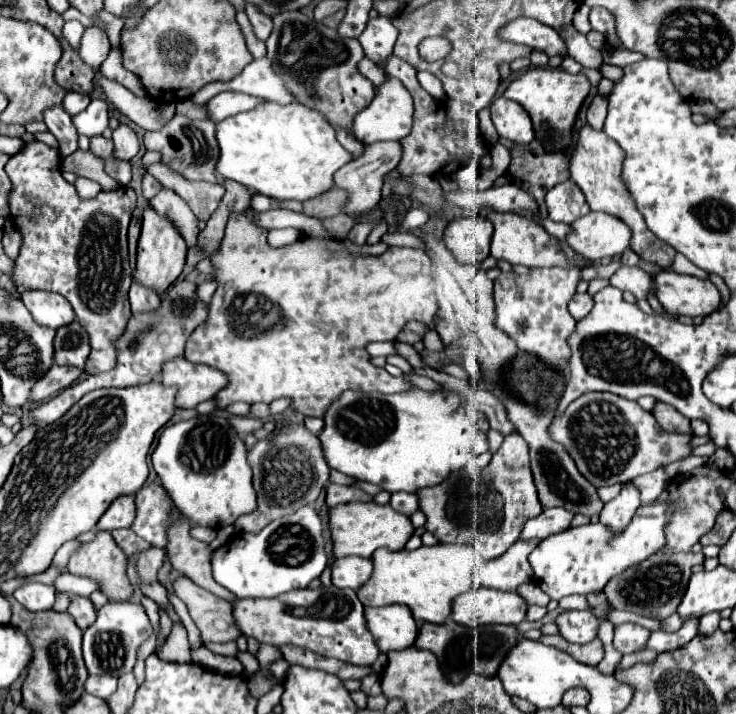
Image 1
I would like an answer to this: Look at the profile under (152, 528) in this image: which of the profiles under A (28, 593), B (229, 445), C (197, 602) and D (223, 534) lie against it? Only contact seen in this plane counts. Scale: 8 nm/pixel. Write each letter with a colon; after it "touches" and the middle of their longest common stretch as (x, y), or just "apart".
A: apart
B: touches (169, 496)
C: apart
D: apart

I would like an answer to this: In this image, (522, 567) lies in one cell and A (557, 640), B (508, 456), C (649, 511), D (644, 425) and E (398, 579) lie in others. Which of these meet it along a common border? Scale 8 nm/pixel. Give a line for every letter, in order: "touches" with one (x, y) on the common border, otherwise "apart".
A: apart
B: touches (503, 553)
C: touches (529, 561)
D: apart
E: touches (478, 572)

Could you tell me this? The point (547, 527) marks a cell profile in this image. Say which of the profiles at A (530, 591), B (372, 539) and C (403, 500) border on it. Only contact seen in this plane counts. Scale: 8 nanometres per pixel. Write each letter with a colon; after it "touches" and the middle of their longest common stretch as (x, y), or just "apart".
A: apart
B: apart
C: apart

